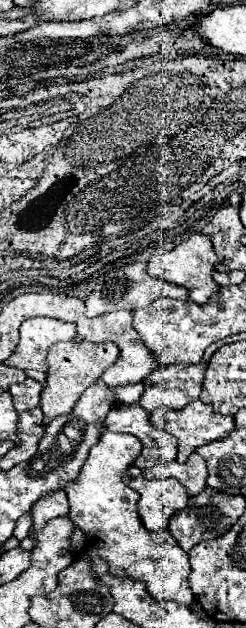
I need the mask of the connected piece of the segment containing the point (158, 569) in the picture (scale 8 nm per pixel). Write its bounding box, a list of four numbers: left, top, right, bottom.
[67,430,193,606]

